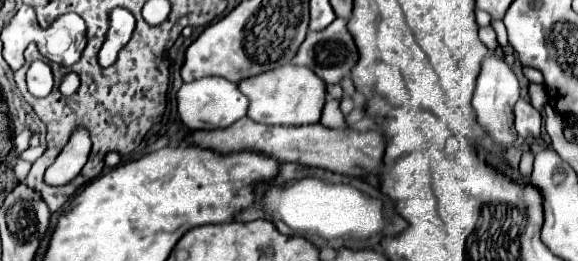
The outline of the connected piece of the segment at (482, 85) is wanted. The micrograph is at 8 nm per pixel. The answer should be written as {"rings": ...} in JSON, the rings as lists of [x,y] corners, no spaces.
{"rings":[[[489,53],[483,61],[481,73],[477,77],[477,89],[473,95],[473,109],[477,113],[477,121],[487,129],[489,137],[501,145],[511,147],[517,133],[513,131],[513,103],[519,99],[519,79],[513,69],[505,63],[503,53]]]}

